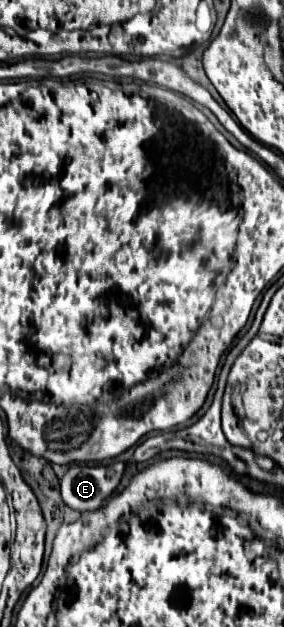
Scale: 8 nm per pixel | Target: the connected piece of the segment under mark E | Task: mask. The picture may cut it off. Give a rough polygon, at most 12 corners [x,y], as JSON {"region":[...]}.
{"region":[[123,462],[73,464],[61,498],[73,510],[97,510],[115,492]]}

